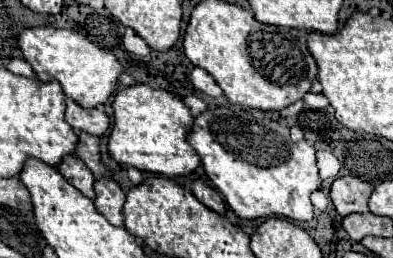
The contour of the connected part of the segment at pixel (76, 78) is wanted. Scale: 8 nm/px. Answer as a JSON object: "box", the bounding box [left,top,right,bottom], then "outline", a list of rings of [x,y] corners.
{"box":[18,26,124,108],"outline":[[[52,26],[24,28],[18,36],[18,46],[22,50],[24,60],[34,68],[34,74],[40,80],[48,82],[56,78],[64,94],[76,100],[84,108],[94,108],[98,104],[104,104],[112,96],[118,76],[124,70],[120,62],[114,58],[114,54],[98,48],[86,36],[74,30],[62,30]]]}

